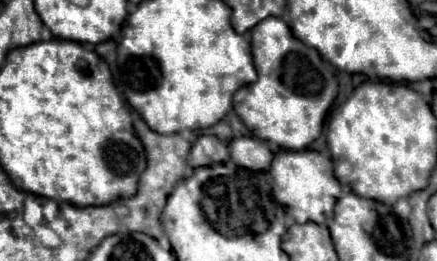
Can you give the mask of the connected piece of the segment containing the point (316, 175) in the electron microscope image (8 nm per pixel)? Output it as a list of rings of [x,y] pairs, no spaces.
[[[280,150],[272,160],[270,176],[274,182],[276,200],[290,216],[294,216],[296,222],[310,220],[316,224],[326,224],[326,220],[333,215],[334,205],[340,196],[340,182],[334,178],[332,162],[328,156],[316,150]]]

